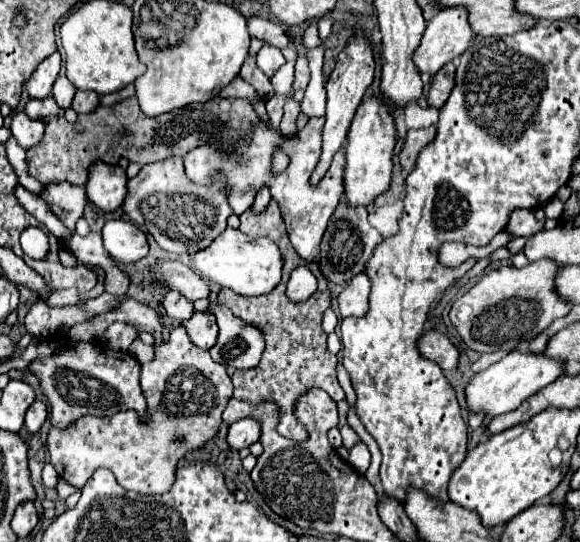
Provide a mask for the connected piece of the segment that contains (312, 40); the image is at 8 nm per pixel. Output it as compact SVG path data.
M310 23L306 29L304 29L304 45L306 47L316 47L318 45L318 27L316 23Z

